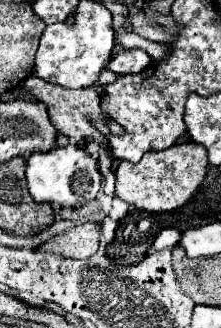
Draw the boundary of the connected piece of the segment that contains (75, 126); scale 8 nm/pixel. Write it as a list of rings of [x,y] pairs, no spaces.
[[[29,76],[21,82],[21,90],[33,94],[39,102],[43,102],[49,110],[49,118],[53,122],[53,126],[65,134],[71,142],[85,142],[85,140],[105,140],[107,138],[103,134],[99,134],[89,120],[99,120],[99,118],[105,118],[103,116],[103,110],[99,110],[99,94],[97,90],[91,90],[91,88],[77,88],[77,90],[71,90],[71,88],[63,88],[63,86],[55,86],[51,82],[45,82],[37,76]]]

